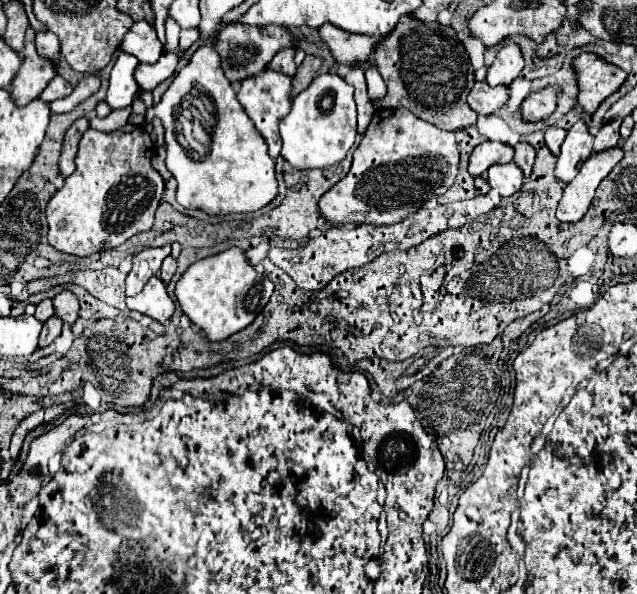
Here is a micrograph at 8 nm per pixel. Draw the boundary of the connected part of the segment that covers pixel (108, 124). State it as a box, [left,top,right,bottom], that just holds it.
[87,106,131,132]

